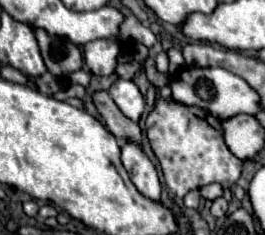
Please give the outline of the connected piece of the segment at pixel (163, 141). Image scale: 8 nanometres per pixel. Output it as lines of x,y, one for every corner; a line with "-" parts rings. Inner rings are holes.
158,97
154,111
146,119
146,129
150,147
156,159
160,161
164,181
170,193
182,199
192,189
200,189
210,183
220,183
226,189
228,203
232,201
232,187
240,179
242,161
236,159
226,147
222,137
222,125
214,115
198,107
188,107
176,101
170,103

